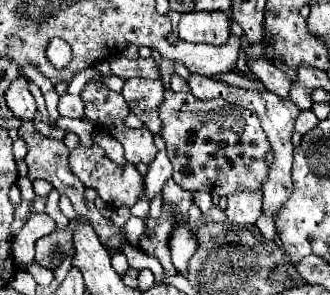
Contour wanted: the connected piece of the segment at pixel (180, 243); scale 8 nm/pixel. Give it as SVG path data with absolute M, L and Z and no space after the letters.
M177 220L175 226L173 226L173 232L169 236L169 252L171 252L173 266L177 268L177 272L181 276L187 276L189 260L195 254L197 248L199 248L199 240L197 240L195 232L191 230L189 222Z

